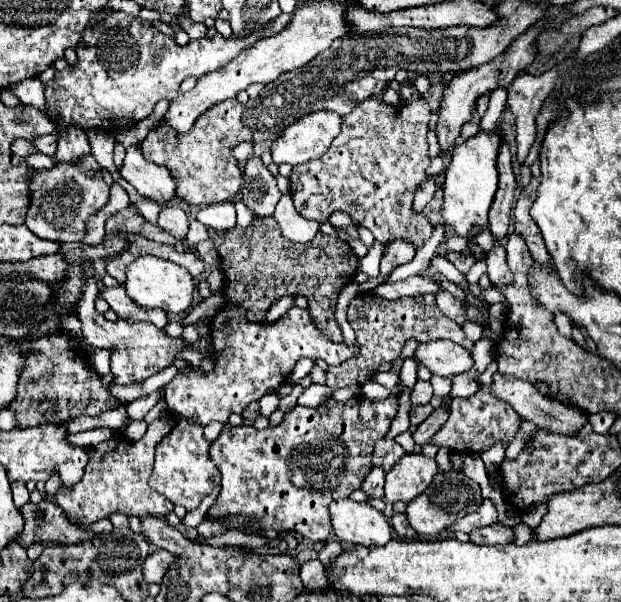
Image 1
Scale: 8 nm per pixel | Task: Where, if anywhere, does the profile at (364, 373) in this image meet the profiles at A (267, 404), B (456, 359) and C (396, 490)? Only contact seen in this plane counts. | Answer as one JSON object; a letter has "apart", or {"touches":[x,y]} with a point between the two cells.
{"A":"apart","B":{"touches":[450,340]},"C":"apart"}

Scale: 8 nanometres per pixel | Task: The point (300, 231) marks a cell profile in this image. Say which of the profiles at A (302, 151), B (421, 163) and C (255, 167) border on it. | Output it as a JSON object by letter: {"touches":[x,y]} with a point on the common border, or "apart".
{"A":"apart","B":{"touches":[301,214]},"C":{"touches":[276,205]}}

